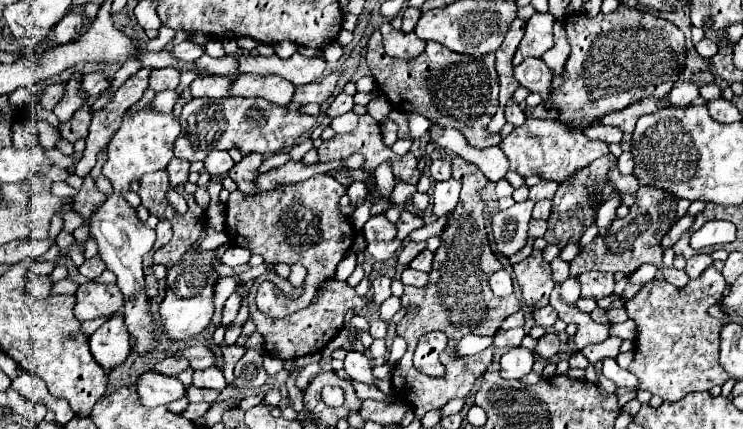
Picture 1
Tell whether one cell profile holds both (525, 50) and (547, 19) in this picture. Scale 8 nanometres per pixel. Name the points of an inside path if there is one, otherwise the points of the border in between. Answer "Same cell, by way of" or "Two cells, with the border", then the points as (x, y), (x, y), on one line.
Same cell, by way of (524, 46)

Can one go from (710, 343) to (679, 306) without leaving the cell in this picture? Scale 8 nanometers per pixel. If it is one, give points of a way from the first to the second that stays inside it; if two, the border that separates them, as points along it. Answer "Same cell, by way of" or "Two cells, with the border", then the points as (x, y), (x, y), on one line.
Same cell, by way of (700, 338), (679, 316)

